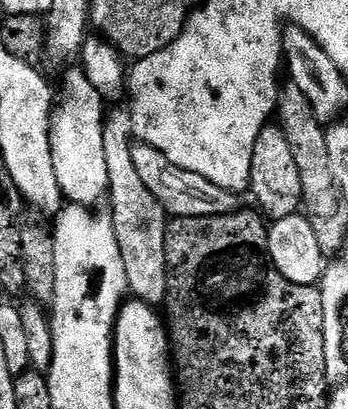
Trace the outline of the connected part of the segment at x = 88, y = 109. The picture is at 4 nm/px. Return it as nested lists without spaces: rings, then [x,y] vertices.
[[[84,67],[77,69],[65,80],[59,90],[59,99],[51,112],[49,122],[49,141],[51,158],[55,162],[55,178],[59,178],[62,197],[70,205],[92,209],[106,199],[109,190],[107,157],[103,154],[103,126],[106,109],[101,109],[103,98],[91,86]]]

